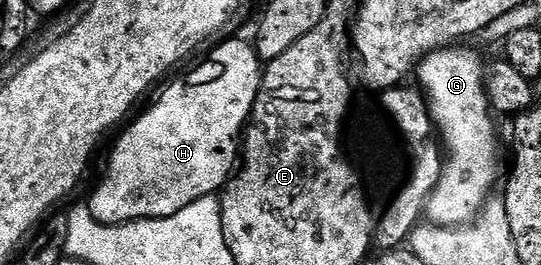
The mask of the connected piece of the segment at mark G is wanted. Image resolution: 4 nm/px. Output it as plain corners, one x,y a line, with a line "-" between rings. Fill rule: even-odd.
446,48
429,54
421,59
415,71
428,103
428,113
447,155
441,179
427,206
427,218
429,216
432,225
446,228
466,225
490,197
489,189
497,182
495,118
489,108
489,99
485,97
483,62
481,66
475,55
457,49
461,48

